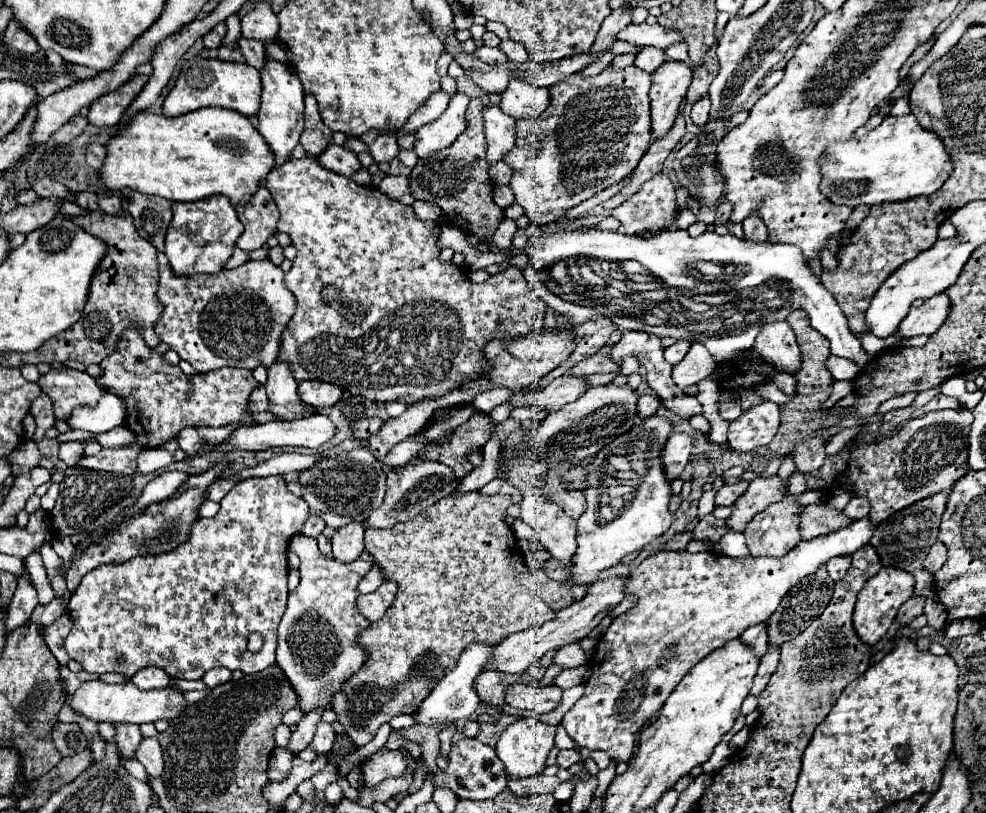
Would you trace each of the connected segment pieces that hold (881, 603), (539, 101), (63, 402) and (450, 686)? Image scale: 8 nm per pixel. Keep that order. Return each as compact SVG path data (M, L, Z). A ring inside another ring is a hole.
M884 566L874 578L870 578L870 582L866 582L862 592L858 594L858 602L856 602L854 618L852 618L858 638L864 644L874 646L888 632L888 628L894 622L902 602L906 602L912 596L912 592L914 592L914 578L908 572Z
M512 80L502 94L500 110L514 120L522 118L536 118L540 116L550 104L548 88L534 88L522 80Z
M50 370L38 380L40 390L50 396L54 416L68 420L70 412L80 404L96 404L102 396L100 386L92 376L78 370Z
M470 646L470 648L466 648L462 652L456 668L450 674L446 674L436 684L436 688L422 700L422 704L416 708L416 712L412 714L414 722L416 724L448 724L448 722L456 722L462 718L470 718L476 712L476 708L480 706L472 684L474 684L474 678L484 670L484 664L488 662L492 650L494 650L494 646Z

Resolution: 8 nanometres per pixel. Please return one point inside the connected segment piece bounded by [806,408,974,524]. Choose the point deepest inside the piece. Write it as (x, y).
(930, 454)

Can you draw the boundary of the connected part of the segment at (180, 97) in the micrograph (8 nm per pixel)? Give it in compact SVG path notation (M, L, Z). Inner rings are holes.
M190 58L182 64L182 74L178 76L174 88L164 100L164 116L174 118L188 114L198 108L220 106L236 110L244 116L254 116L260 106L260 72L250 64L222 62L218 58Z

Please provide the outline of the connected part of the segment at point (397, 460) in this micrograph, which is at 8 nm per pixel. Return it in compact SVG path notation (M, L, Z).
M408 438L408 440L404 440L404 442L400 442L400 444L396 444L388 454L386 454L386 458L384 458L384 464L386 466L390 466L390 468L396 468L396 466L404 466L404 464L408 464L410 460L414 460L414 456L416 456L416 450L424 450L426 448L426 444L428 442L422 442L422 440L412 440L412 438Z

